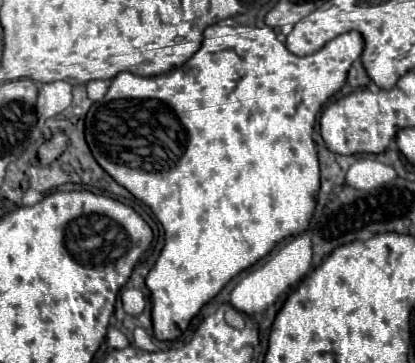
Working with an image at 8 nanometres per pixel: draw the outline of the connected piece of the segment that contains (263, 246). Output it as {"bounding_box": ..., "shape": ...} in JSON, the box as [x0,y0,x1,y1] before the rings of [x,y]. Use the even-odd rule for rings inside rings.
{"bounding_box":[86,18,364,340],"shape":[[[233,18],[212,24],[204,30],[204,42],[202,48],[180,68],[152,76],[142,78],[130,72],[118,74],[106,96],[100,102],[94,102],[92,108],[86,114],[86,142],[96,158],[96,162],[130,194],[134,194],[138,200],[148,204],[160,224],[164,226],[166,244],[160,252],[160,258],[156,260],[154,268],[146,276],[146,286],[150,290],[152,298],[152,324],[154,324],[154,336],[158,340],[176,340],[180,334],[188,328],[190,320],[200,312],[200,308],[210,302],[234,276],[254,266],[258,260],[262,260],[282,238],[300,234],[308,228],[310,218],[316,208],[316,194],[320,190],[320,168],[318,168],[318,153],[316,144],[312,138],[312,130],[316,122],[316,114],[320,108],[328,102],[332,94],[336,94],[348,76],[348,70],[352,62],[362,54],[364,50],[364,38],[360,32],[346,32],[338,38],[330,40],[322,50],[310,54],[310,56],[296,56],[286,50],[286,46],[277,38],[276,32],[270,26],[245,26],[239,24]]]}

